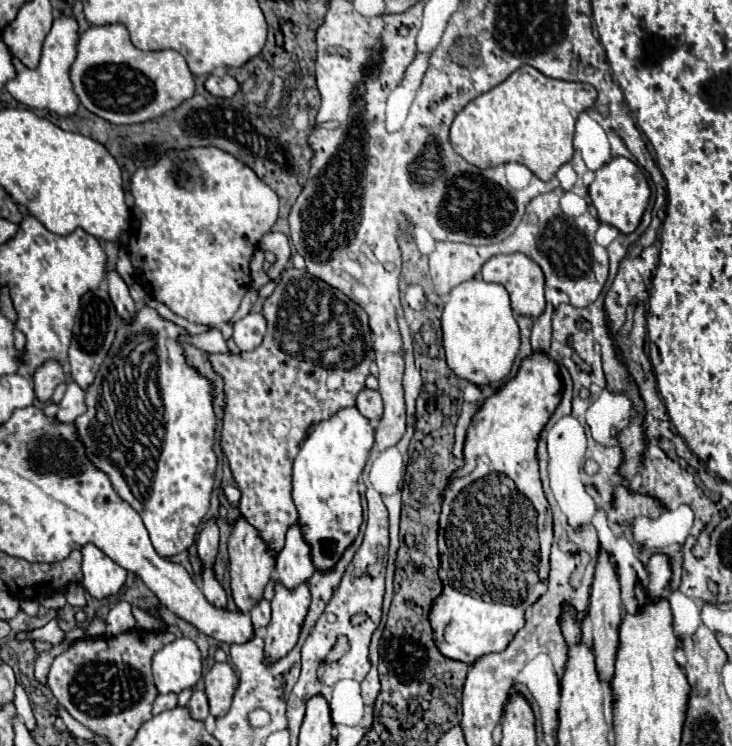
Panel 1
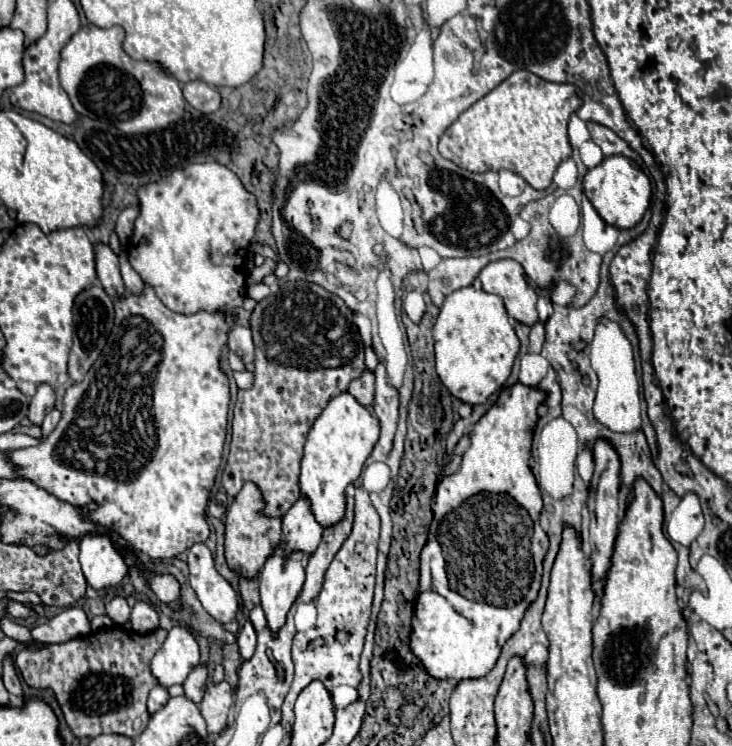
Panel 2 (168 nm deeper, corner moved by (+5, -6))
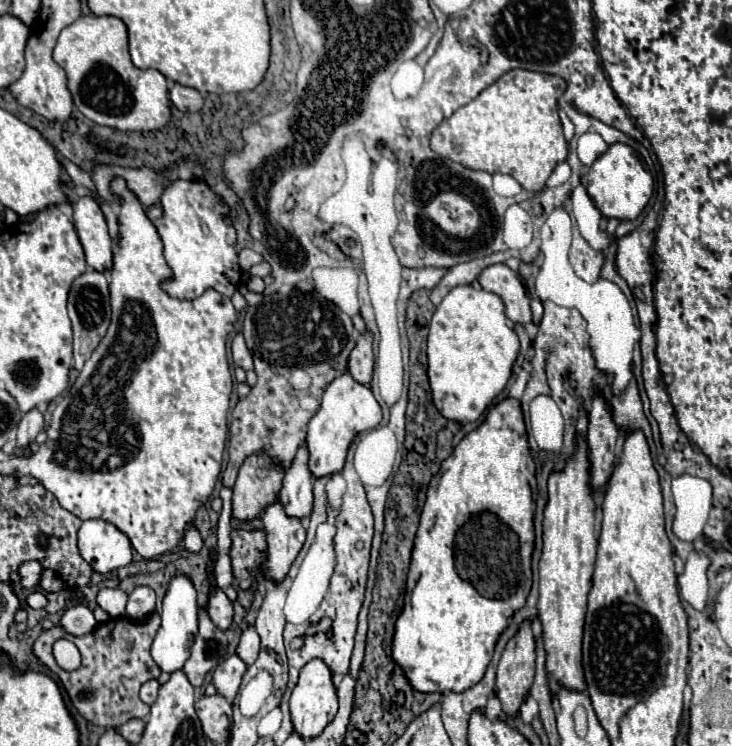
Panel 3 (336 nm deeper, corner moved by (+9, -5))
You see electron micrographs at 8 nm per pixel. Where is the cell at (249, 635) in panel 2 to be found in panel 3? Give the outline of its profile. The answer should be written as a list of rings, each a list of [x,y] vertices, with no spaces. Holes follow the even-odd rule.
[[[233,655],[217,665],[217,669],[213,671],[211,683],[215,685],[219,695],[223,695],[229,703],[233,703],[243,675],[245,675],[245,663],[237,655]]]

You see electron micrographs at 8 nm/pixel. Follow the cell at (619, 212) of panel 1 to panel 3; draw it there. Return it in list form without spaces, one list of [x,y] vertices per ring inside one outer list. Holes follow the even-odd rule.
[[[613,143],[609,149],[595,159],[591,167],[581,175],[581,185],[587,189],[589,197],[595,201],[597,209],[605,217],[615,217],[621,221],[635,219],[647,205],[651,193],[653,193],[653,177],[647,173],[637,159],[637,153],[633,147],[625,143]]]

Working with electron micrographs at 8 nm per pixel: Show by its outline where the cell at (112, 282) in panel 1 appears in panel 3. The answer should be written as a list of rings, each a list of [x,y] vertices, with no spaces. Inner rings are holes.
[[[81,197],[77,201],[69,199],[69,205],[73,207],[73,223],[85,249],[87,265],[95,271],[111,269],[113,241],[107,233],[107,223],[99,205],[91,197]]]

